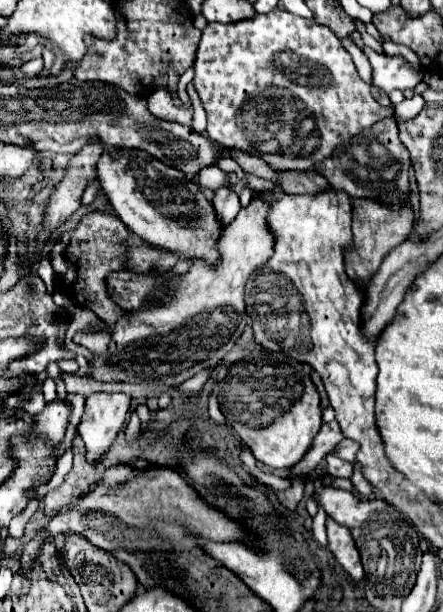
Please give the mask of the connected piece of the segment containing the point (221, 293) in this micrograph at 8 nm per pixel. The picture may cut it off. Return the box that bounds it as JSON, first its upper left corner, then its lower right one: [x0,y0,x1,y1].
[88,190,276,386]

